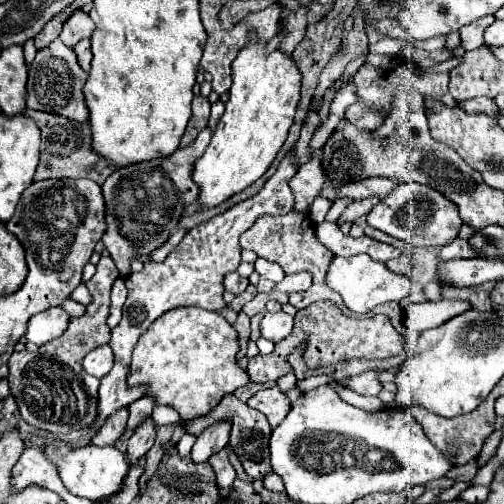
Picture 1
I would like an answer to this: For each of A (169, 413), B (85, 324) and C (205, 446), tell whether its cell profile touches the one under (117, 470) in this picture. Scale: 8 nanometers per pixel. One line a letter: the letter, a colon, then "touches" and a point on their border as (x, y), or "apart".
A: apart
B: touches (45, 433)
C: apart

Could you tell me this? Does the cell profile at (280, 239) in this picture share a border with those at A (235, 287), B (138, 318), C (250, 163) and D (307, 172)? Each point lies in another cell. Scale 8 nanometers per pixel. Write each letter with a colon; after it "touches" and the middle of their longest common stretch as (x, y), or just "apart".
A: apart
B: touches (255, 219)
C: apart
D: touches (299, 211)

